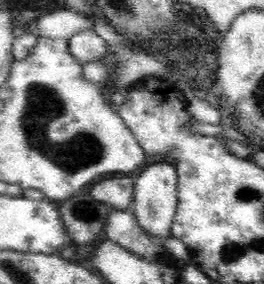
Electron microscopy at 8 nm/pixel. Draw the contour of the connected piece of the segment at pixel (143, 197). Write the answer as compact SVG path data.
M167 161L154 162L142 171L134 181L135 190L133 198L133 211L136 214L137 224L152 239L168 240L172 234L172 221L176 216L178 206L178 174L176 166Z

